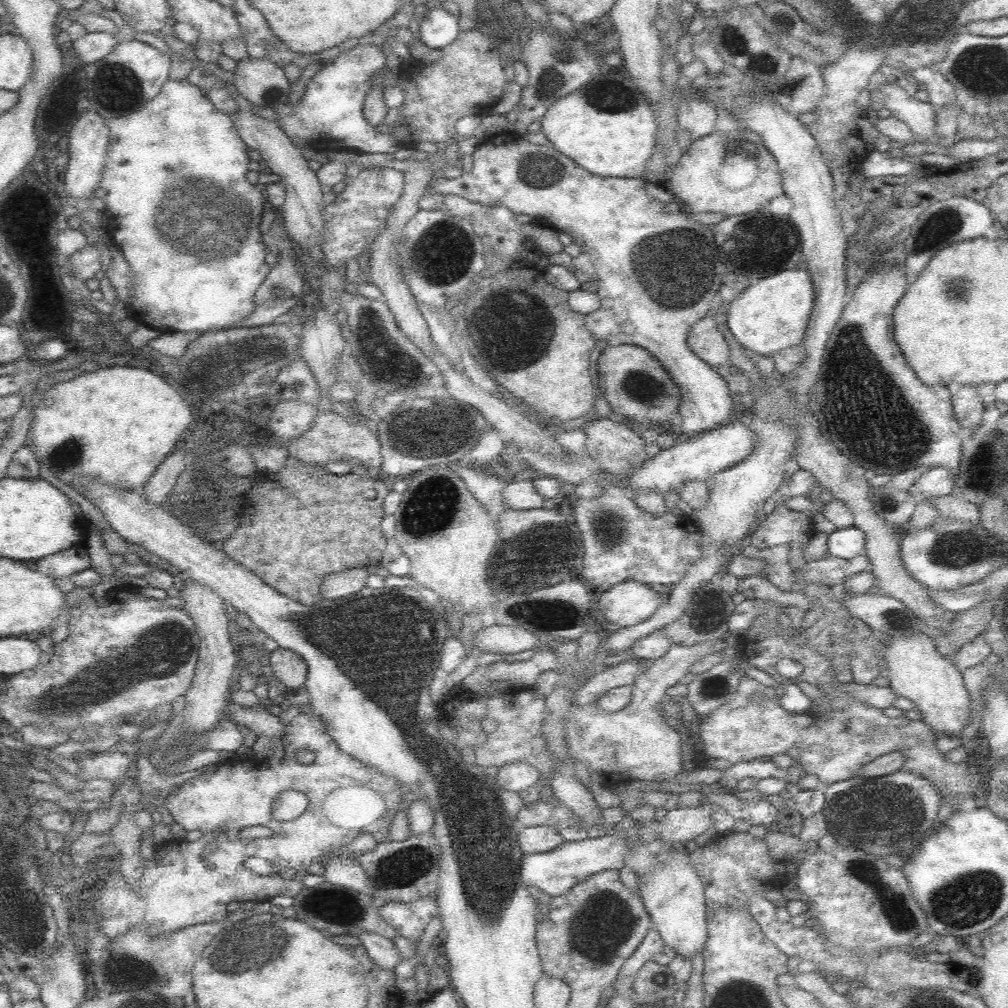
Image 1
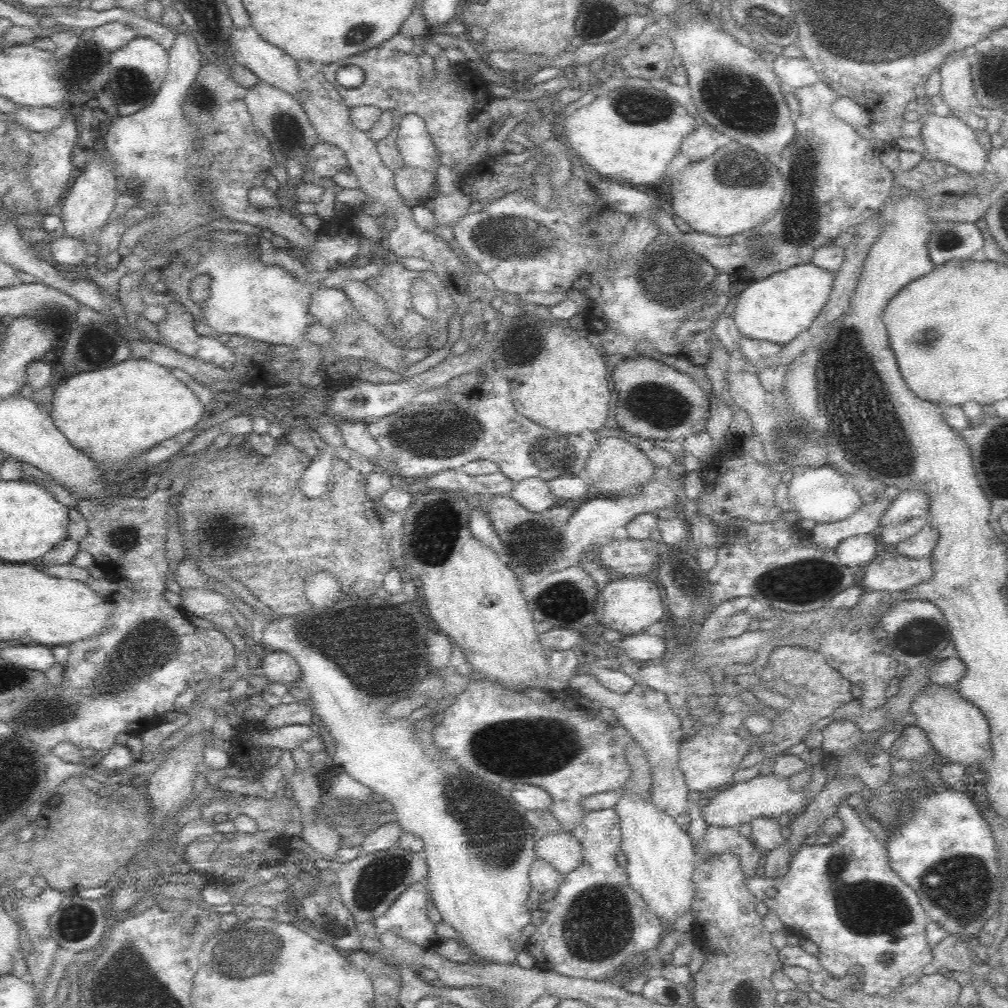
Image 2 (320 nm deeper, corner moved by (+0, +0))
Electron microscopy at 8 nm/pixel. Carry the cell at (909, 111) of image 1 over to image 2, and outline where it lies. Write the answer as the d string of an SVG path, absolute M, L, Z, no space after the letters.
M920 109L918 120L923 125L920 137L924 142L924 147L926 147L925 152L927 153L924 154L924 157L929 155L934 160L941 160L970 174L978 174L978 172L985 169L987 149L982 148L976 137L975 130L966 124L965 119L953 113L942 117Z

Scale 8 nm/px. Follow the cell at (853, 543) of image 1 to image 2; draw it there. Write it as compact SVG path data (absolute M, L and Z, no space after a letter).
M875 534L854 536L840 542L835 549L838 561L849 568L868 565L876 556Z

